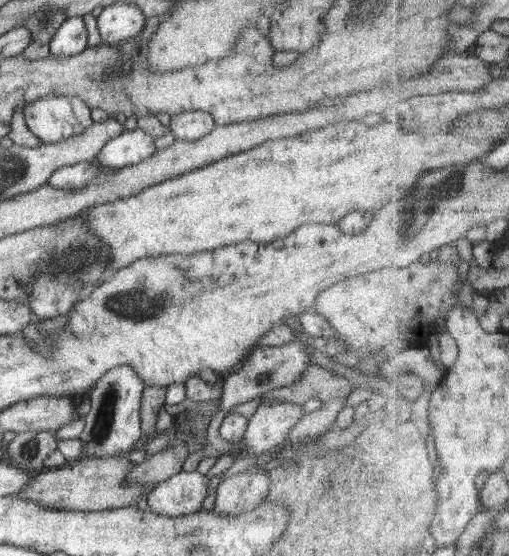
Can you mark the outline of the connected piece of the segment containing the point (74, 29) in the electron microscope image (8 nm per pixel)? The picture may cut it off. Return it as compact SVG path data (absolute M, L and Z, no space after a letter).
M68 18L59 26L48 44L51 56L69 57L88 48L87 28L83 18Z

